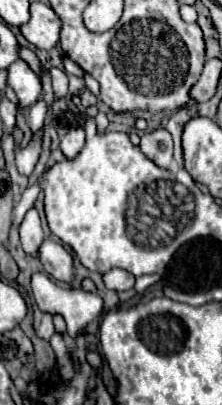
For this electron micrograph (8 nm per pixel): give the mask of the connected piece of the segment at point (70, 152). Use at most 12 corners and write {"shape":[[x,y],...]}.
{"shape":[[74,127],[60,137],[60,149],[68,159],[84,147],[84,129]]}

